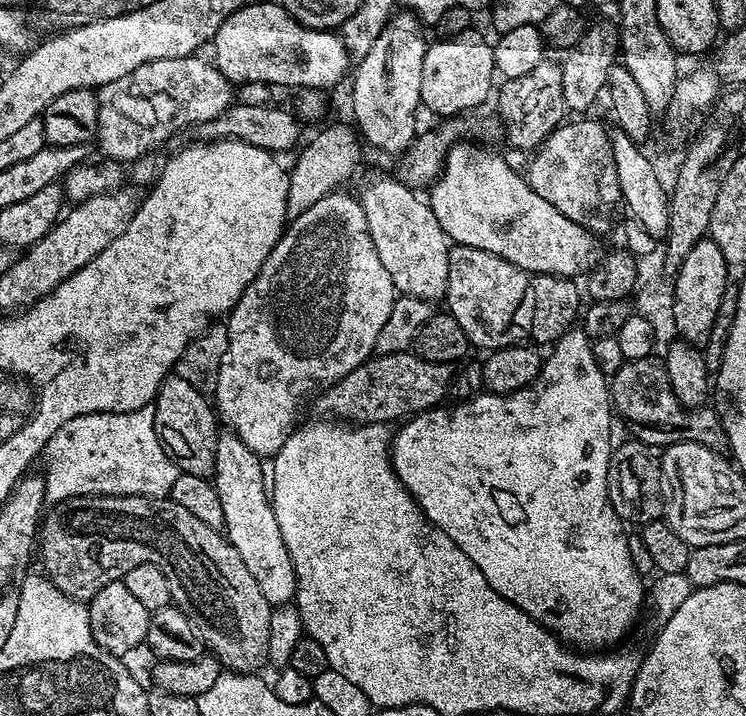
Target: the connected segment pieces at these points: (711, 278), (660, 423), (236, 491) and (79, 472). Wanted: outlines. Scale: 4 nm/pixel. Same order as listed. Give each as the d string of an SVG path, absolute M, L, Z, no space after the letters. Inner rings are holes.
M711 238L699 240L686 254L680 267L674 272L676 289L670 292L672 301L672 322L675 331L680 331L679 339L693 346L700 346L712 333L714 322L718 318L718 306L722 306L722 294L730 286L728 280L730 265L722 258L722 250Z
M655 359L625 360L624 365L610 377L610 400L618 406L618 412L636 424L649 424L652 428L665 428L673 432L677 441L695 441L696 428L704 424L700 414L693 414L678 402L670 386L667 367L655 364ZM620 404L620 408L619 408Z
M224 434L217 442L217 456L214 471L214 485L218 498L221 499L223 520L223 531L226 537L242 560L246 562L246 567L258 582L259 589L262 590L263 597L273 606L288 606L296 599L296 568L292 565L290 554L286 550L286 542L282 538L282 530L278 530L278 518L274 518L274 510L270 499L269 489L266 487L266 468L262 465L261 457L242 443L237 436Z
M152 404L142 406L133 412L95 412L94 414L86 414L78 418L70 418L70 422L66 422L66 426L62 426L58 430L58 434L54 434L54 438L50 438L50 442L44 448L42 453L42 461L44 460L44 488L43 495L49 496L52 502L61 500L71 500L74 496L151 496L151 497L167 497L172 491L175 480L179 478L181 471L177 468L177 462L173 460L165 451L164 445L160 443L155 432L155 410Z

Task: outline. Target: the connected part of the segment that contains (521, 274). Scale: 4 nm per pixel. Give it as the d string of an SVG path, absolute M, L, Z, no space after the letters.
M456 246L449 251L447 311L462 326L469 345L483 350L510 348L527 341L529 329L515 328L512 323L530 296L530 276L518 266L486 250Z

